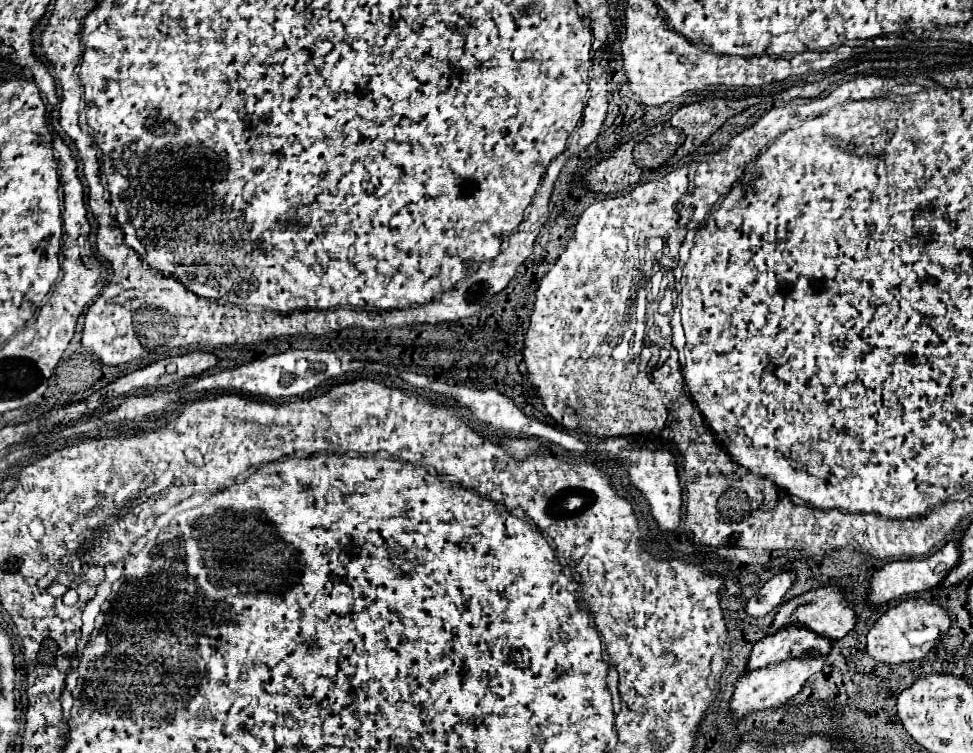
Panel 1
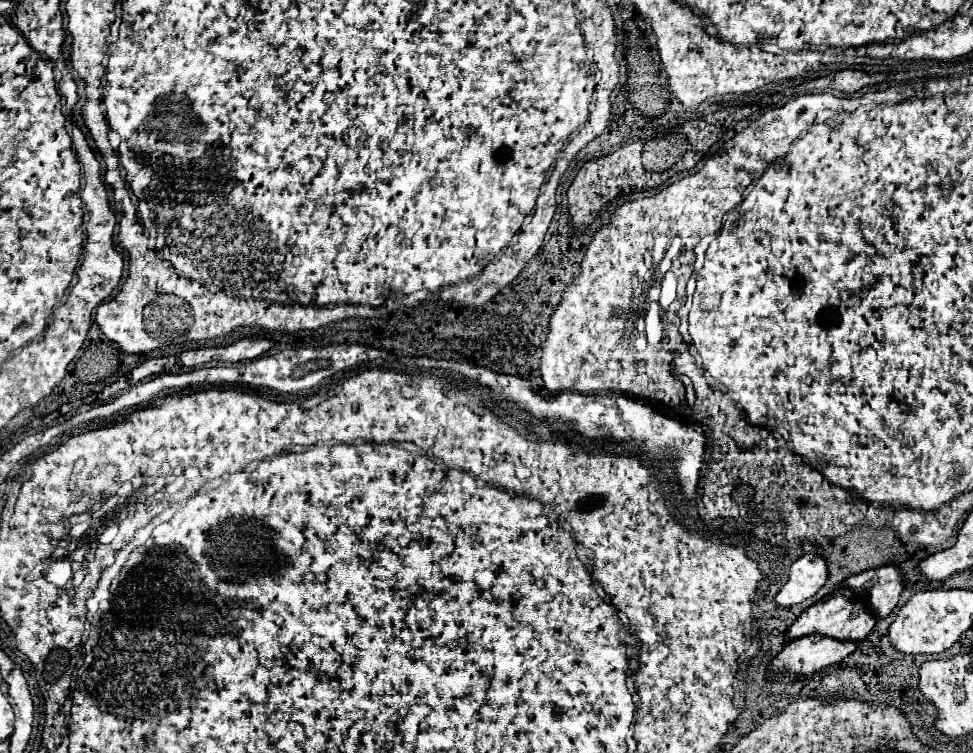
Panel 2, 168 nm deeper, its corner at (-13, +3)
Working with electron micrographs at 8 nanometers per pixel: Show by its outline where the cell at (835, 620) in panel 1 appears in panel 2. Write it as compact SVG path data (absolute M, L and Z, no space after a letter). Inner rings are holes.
M895 565L857 573L839 583L839 589L863 589L869 595L869 611L879 619L885 619L899 601L903 591L903 577Z

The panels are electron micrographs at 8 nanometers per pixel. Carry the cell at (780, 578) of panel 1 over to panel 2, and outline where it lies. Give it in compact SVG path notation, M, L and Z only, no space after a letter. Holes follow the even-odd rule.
M803 555L789 569L789 581L777 593L775 603L781 607L797 605L815 595L827 581L827 565L819 555Z

